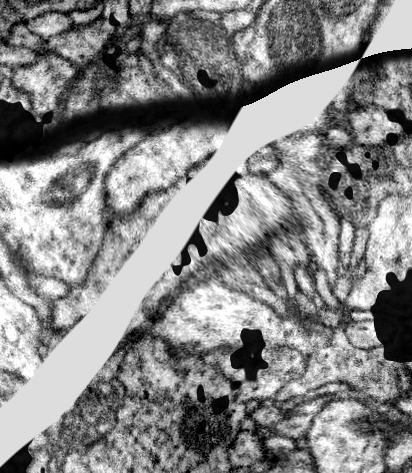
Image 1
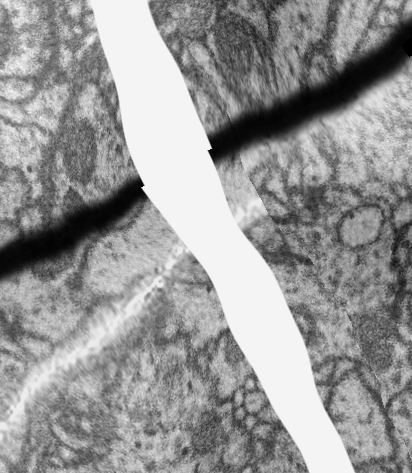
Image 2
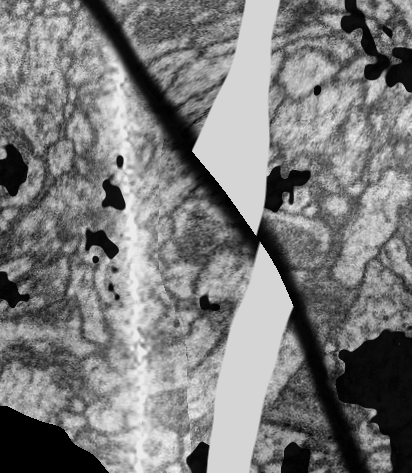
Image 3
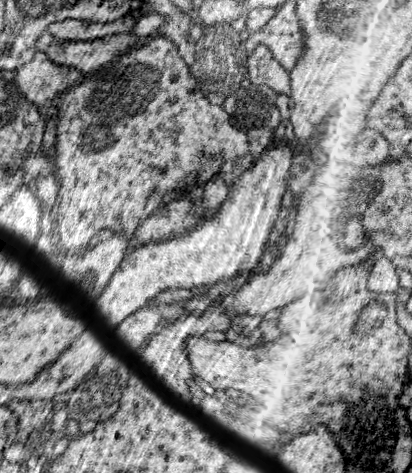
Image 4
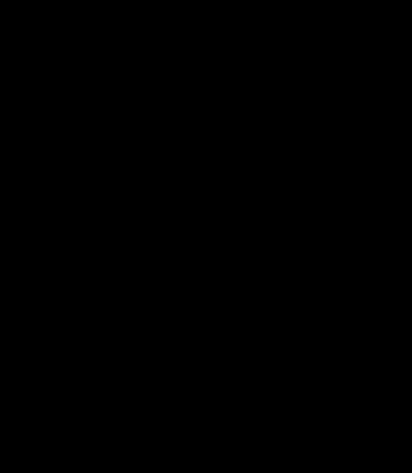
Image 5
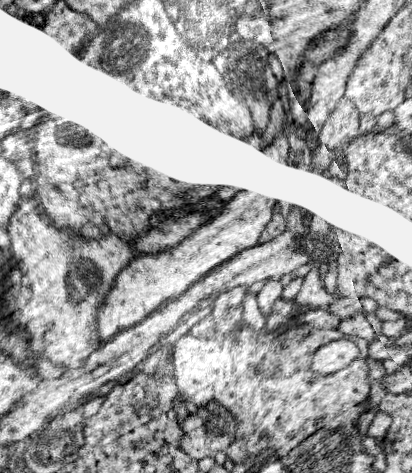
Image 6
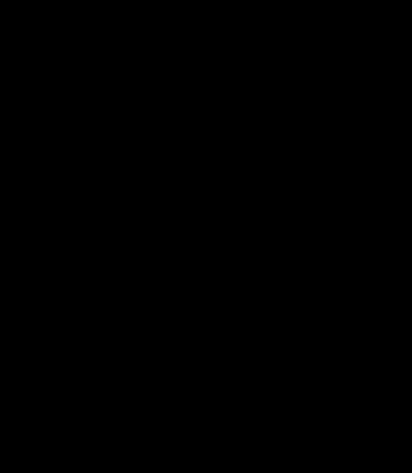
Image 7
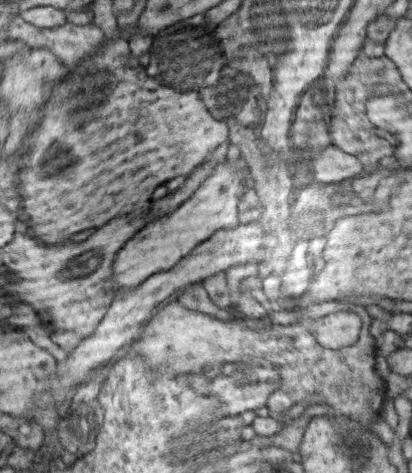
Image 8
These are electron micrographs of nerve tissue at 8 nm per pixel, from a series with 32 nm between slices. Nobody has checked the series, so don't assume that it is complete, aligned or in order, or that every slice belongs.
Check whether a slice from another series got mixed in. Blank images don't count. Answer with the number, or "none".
3

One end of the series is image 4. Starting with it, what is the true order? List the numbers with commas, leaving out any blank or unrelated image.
4, 6, 2, 8, 1

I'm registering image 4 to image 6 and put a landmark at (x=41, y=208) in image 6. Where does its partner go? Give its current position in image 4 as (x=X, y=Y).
(x=58, y=239)

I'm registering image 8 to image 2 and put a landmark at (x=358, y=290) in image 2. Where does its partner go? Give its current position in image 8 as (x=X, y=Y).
(x=344, y=390)

